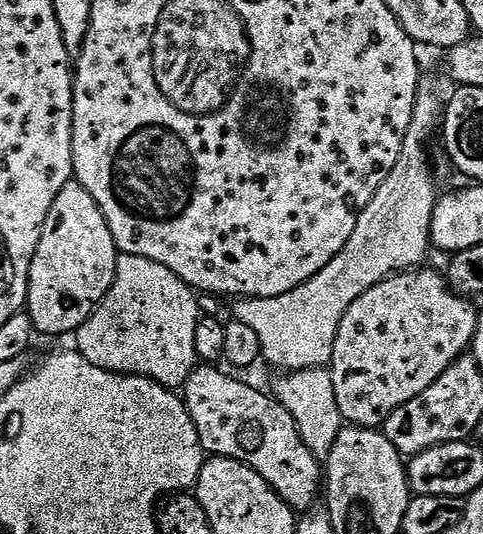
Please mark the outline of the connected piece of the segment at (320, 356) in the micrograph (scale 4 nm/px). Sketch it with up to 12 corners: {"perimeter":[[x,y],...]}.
{"perimeter":[[421,90],[342,253],[288,295],[235,300],[265,364],[327,368],[346,309],[430,252]]}

